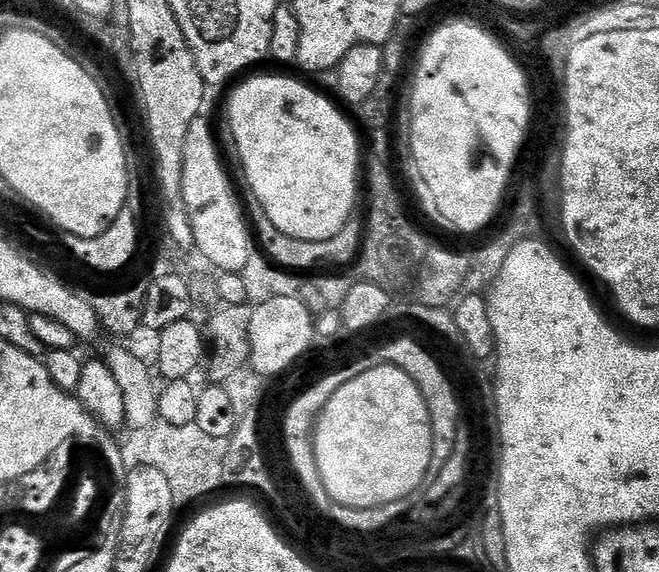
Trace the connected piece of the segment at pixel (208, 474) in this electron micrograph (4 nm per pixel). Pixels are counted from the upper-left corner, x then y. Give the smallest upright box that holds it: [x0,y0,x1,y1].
[120,419,229,505]

